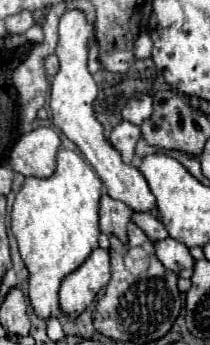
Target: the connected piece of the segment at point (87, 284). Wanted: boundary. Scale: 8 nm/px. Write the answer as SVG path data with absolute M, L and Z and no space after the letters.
M98 247L76 271L64 277L58 293L60 311L76 319L96 299L98 291L108 283L108 277L108 251Z

